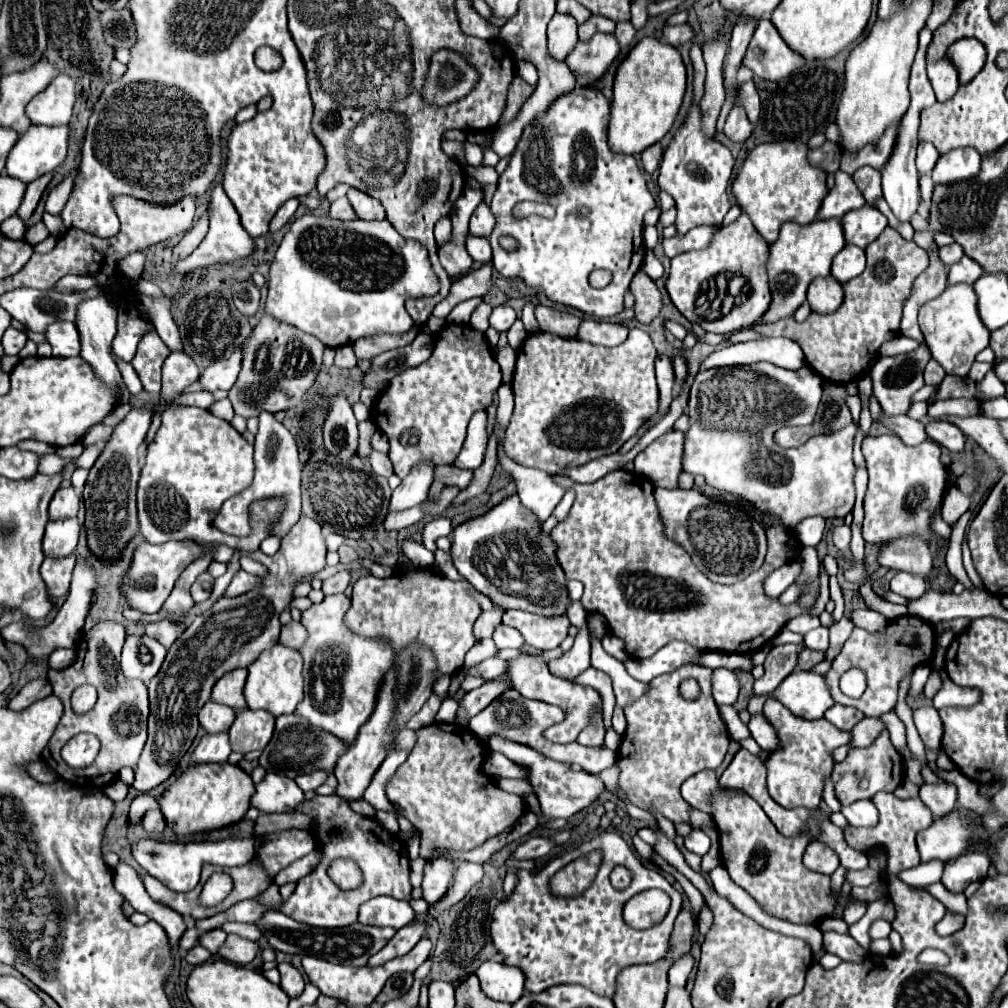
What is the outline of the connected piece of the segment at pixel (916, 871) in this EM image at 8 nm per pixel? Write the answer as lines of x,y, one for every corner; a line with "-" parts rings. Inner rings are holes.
929,860
929,862
921,862
919,866
915,868
909,868
909,870
903,870
899,874
899,878
903,882
907,882
909,886
915,886
915,888
925,888
929,884
935,884
941,880
941,872
943,872
943,862
939,860

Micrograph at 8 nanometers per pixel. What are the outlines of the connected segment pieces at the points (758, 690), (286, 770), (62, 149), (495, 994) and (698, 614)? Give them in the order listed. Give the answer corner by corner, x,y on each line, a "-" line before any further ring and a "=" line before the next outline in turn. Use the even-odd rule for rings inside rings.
779,644
779,646
773,646
771,652
767,654
767,660
765,660
765,674
763,678
755,680
755,694
767,694
767,692
773,692
781,682
783,678
787,678
793,670
795,670
795,664
797,664
797,654
803,646
801,644
=
291,714
291,716
279,716
277,718
277,726
273,732
273,738
269,740
269,744
265,746
263,754
259,756
259,764
267,770
267,772
275,772
275,774
285,774
287,778
295,778
297,776
297,768
307,774
315,770
325,770
331,772
335,768
337,758
347,750
347,746
343,744
343,740
339,740
337,736
333,736
331,732
325,732
323,728
315,728
311,726
307,720
303,720
299,714
=
31,126
11,148
5,172
25,184
53,172
67,156
69,126
=
489,960
489,962
483,962
475,974
481,982
481,990
491,1000
501,1000
501,1002
513,1004
523,994
525,976
523,976
523,972
519,972
519,968
511,968
501,962
=
615,470
593,484
577,484
561,476
555,476
555,482
563,484
565,488
575,488
577,494
575,504
569,510
569,516
551,530
551,538
559,546
557,550
559,564
565,570
567,578
575,578
583,582
585,594
581,602
585,610
599,612
605,616
611,632
625,640
625,648
629,656
649,658
671,640
687,640
701,650
715,650
725,654
747,654
769,644
789,618
811,612
811,610
803,612
803,608
799,608
797,602
783,606
779,604
777,598
767,598
763,594
765,576
775,568
783,566
785,562
789,562
787,552
797,548
795,536
787,534
779,524
779,520
775,520
773,516
763,516
768,540
765,564
759,570
751,572
745,580
731,586
723,586
707,580
707,576
703,576
695,568
691,556
687,556
687,552
683,552
679,544
673,544
673,540
667,540
663,536
663,524
659,520
659,512
653,500
653,484
645,476
631,474
625,470

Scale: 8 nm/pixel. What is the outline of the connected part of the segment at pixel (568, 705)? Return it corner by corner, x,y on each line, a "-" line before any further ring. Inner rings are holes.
521,654
513,660
507,660
505,678
511,684
511,688
517,690
521,696
537,698
537,700
543,700
547,704
555,704
565,712
565,720
569,720
569,728
549,728
545,732
545,738
551,742
575,742
579,732
589,724
589,716
593,714
595,706
601,704
601,696
593,688
587,688
581,684
571,684
567,680
559,680
557,676
553,676
547,670
547,664
539,656

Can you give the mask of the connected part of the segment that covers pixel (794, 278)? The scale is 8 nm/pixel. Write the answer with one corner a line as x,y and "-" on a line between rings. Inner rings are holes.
815,220
807,226
799,224
783,224
779,238
775,244
769,246
769,260
767,260
767,276
769,276
769,288
771,288
771,304
767,312
753,322
747,328
755,328
759,324
771,324
781,318
793,316
793,312
805,302
805,292
811,280
829,276
833,256
845,246
841,220

